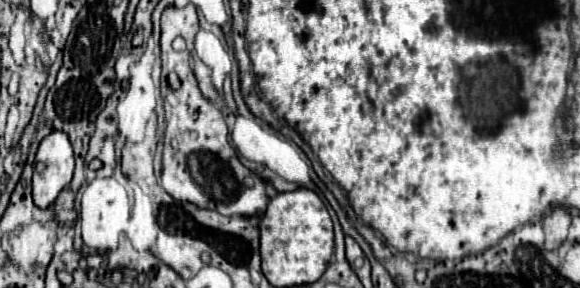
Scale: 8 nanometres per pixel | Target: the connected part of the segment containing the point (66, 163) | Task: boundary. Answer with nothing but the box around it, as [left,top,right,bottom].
[33,131,75,209]

